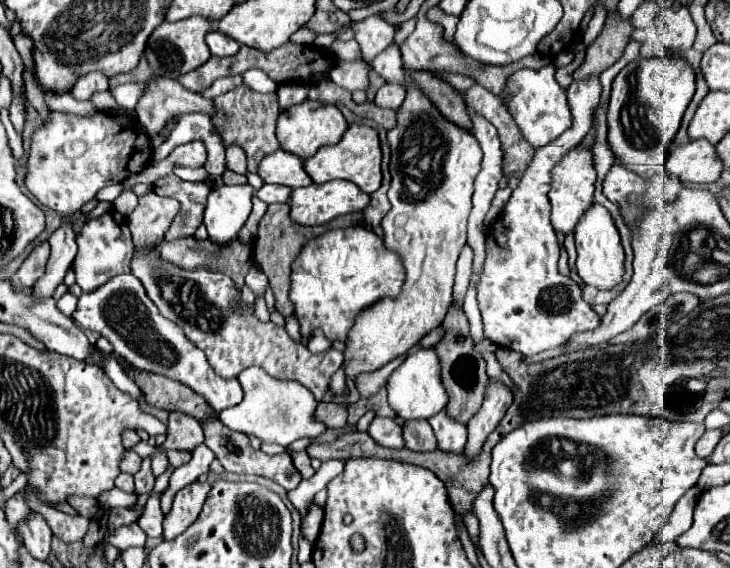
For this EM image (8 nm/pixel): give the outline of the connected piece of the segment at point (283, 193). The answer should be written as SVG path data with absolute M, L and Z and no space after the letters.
M263 184L255 196L267 204L273 204L273 202L287 202L289 200L289 194L291 194L291 188L287 186L279 186L279 184Z

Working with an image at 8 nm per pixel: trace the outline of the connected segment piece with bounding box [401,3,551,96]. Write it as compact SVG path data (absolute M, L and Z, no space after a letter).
M424 3L417 14L417 28L415 32L401 44L401 56L403 56L403 64L405 64L405 70L437 70L437 72L457 72L457 74L465 74L469 78L473 78L475 82L479 82L481 86L485 86L487 90L491 90L493 94L501 94L503 92L503 82L505 82L505 76L519 70L521 68L539 69L551 62L551 57L543 56L536 52L533 55L527 56L522 60L508 64L506 66L495 66L491 68L489 64L481 64L469 56L465 56L459 46L455 42L449 42L445 40L443 36L443 26L441 24L435 24L435 22L429 22L425 18Z

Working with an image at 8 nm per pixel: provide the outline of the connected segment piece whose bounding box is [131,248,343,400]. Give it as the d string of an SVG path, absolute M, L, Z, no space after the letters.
M137 250L131 258L131 272L141 280L147 296L155 302L159 312L183 328L185 336L205 352L211 368L221 378L237 378L243 368L259 366L267 374L279 380L297 380L321 400L329 388L331 374L343 364L343 354L329 350L325 354L311 354L307 346L295 344L289 340L285 328L275 326L273 322L261 324L251 308L245 308L245 314L239 316L231 308L231 300L241 302L239 290L233 280L221 272L209 270L185 270L163 262L159 250Z

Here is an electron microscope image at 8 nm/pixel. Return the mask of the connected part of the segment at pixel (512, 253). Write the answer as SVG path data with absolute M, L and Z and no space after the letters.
M599 74L573 80L565 92L573 116L573 126L561 134L561 138L549 142L549 146L535 150L535 156L523 172L519 186L513 190L509 202L505 204L505 212L495 220L493 226L489 226L487 260L481 282L477 286L485 336L491 338L497 346L509 346L523 356L535 356L543 350L565 346L571 336L601 326L601 316L589 302L583 300L581 284L559 272L559 240L551 226L551 206L547 198L551 168L569 148L579 144L593 126L595 108L601 100Z

